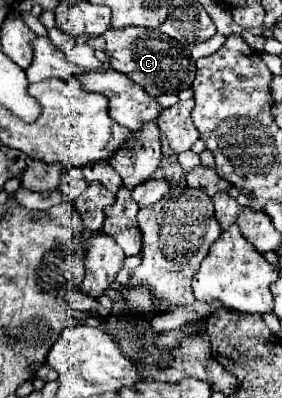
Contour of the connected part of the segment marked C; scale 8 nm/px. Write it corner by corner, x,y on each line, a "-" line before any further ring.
107,29
103,35
91,39
89,45
93,49
101,49
115,71
141,85
151,97
159,97
163,93
179,93
181,89
191,87
195,79
195,59
191,57
191,45
183,45
181,41
167,37
161,33
161,29

